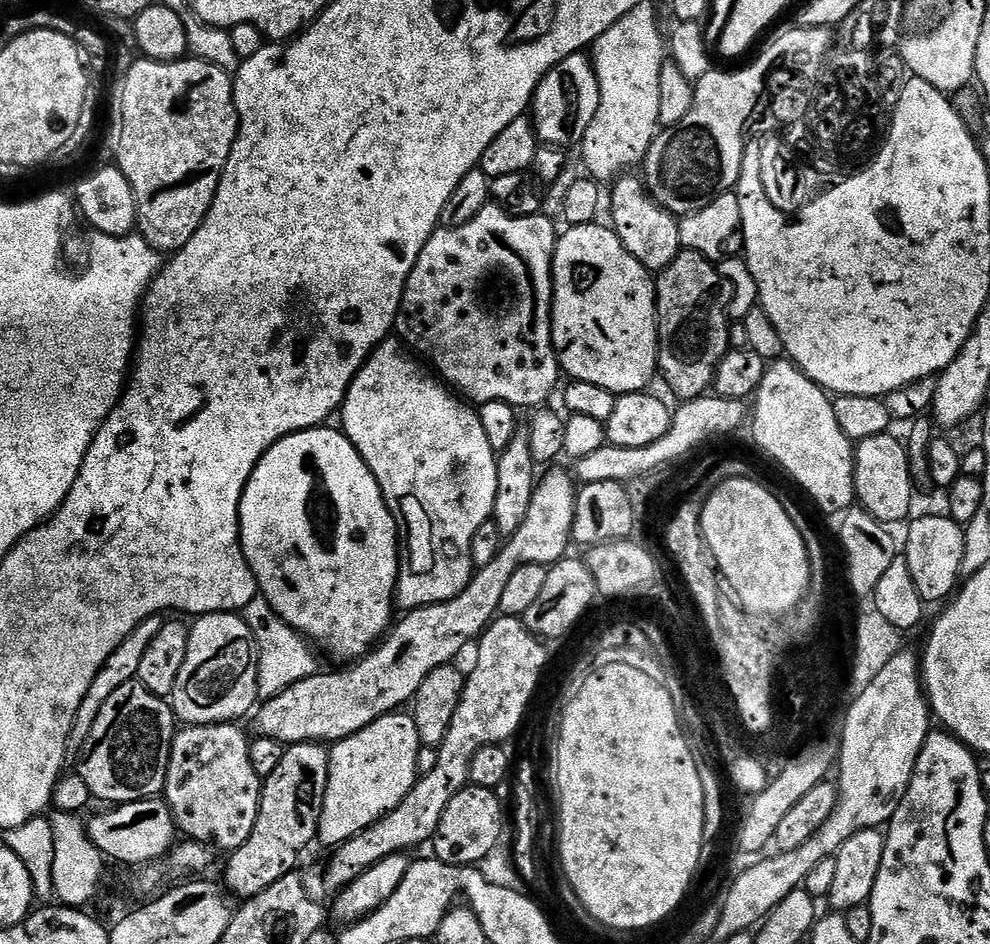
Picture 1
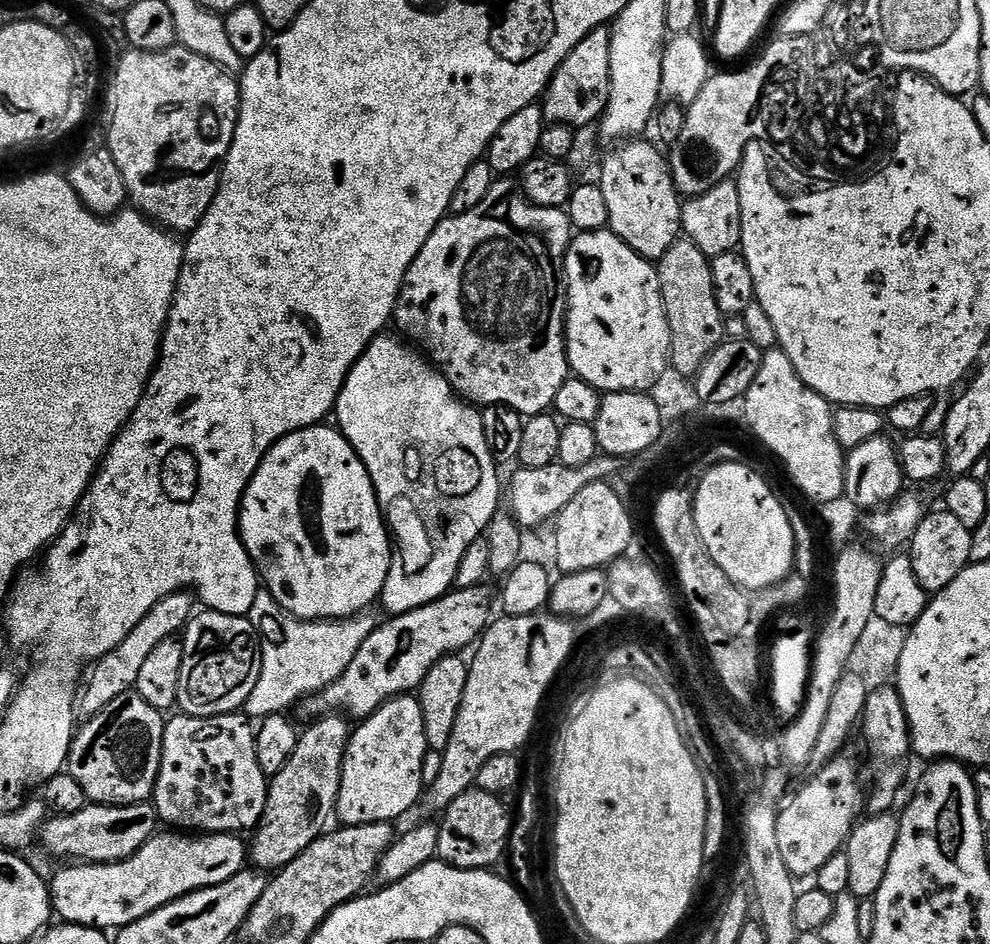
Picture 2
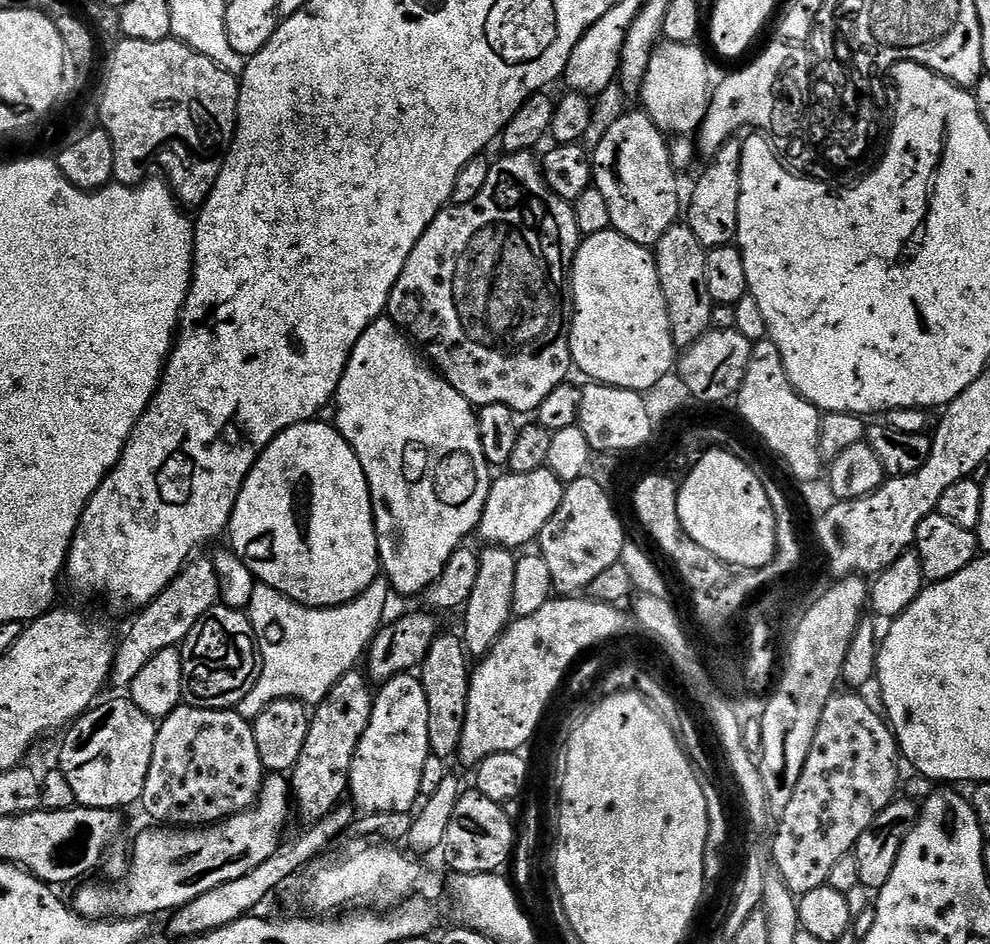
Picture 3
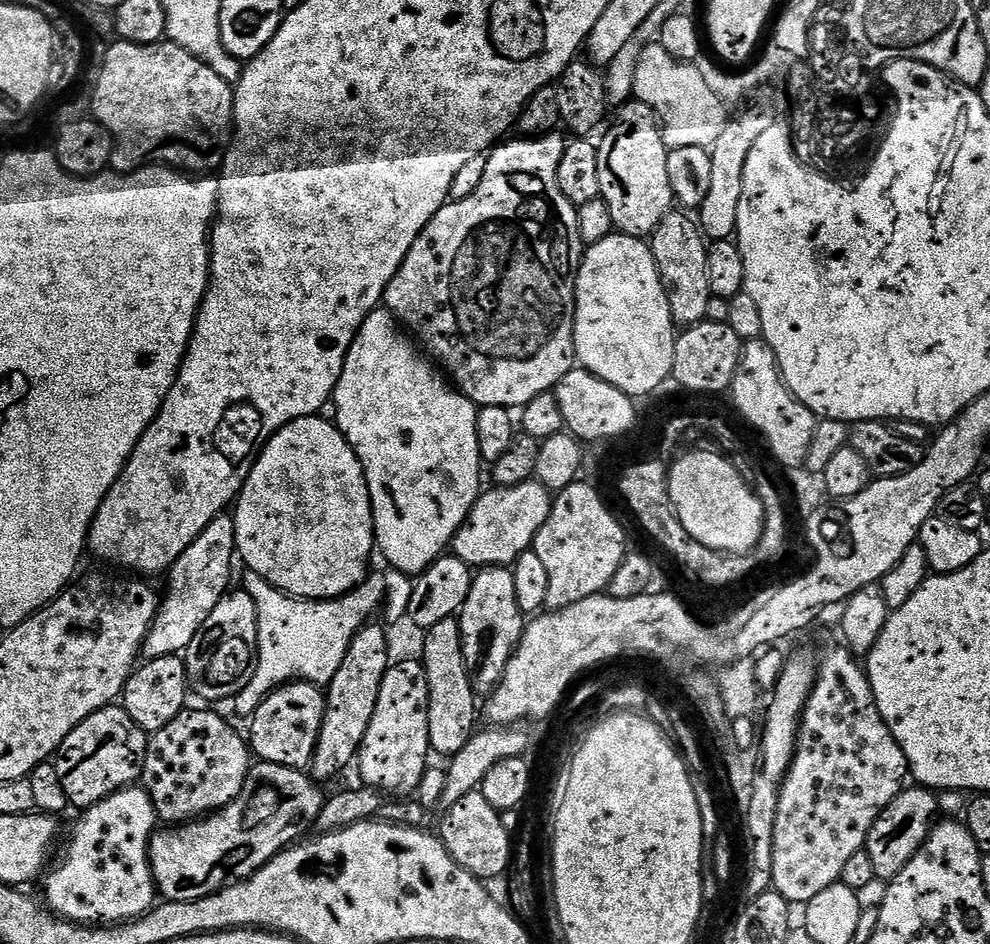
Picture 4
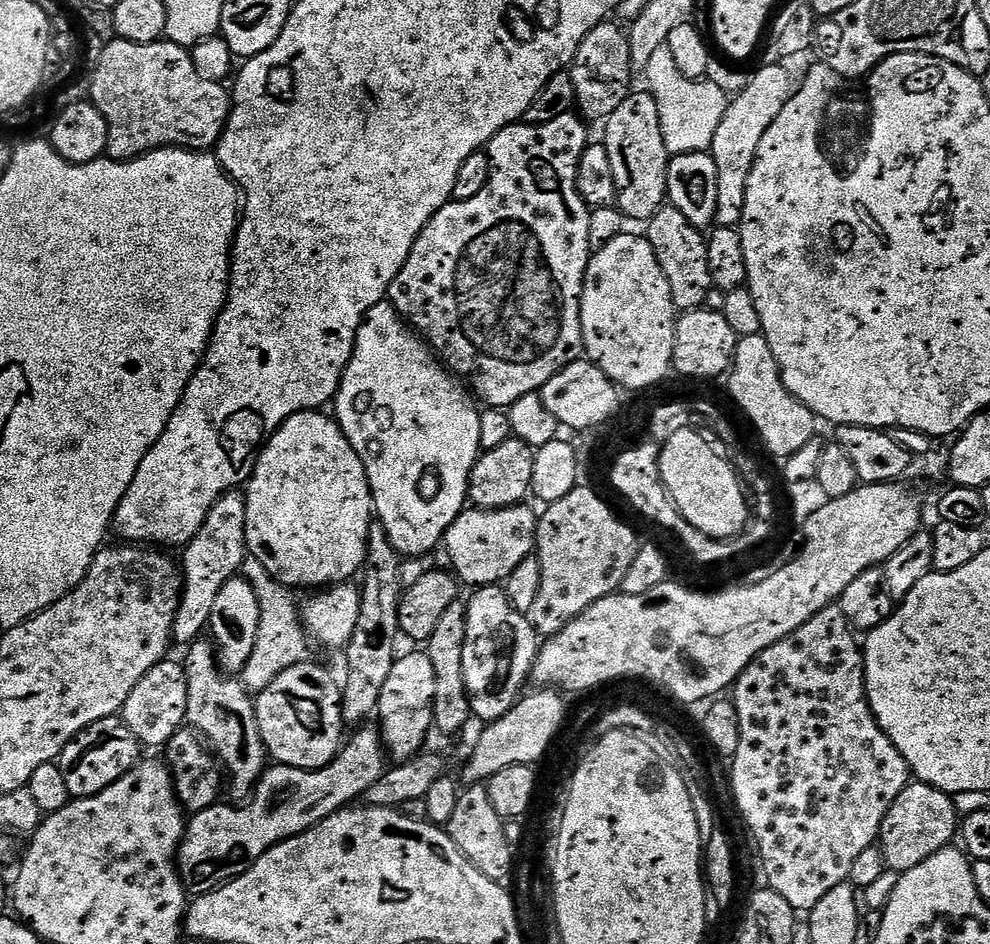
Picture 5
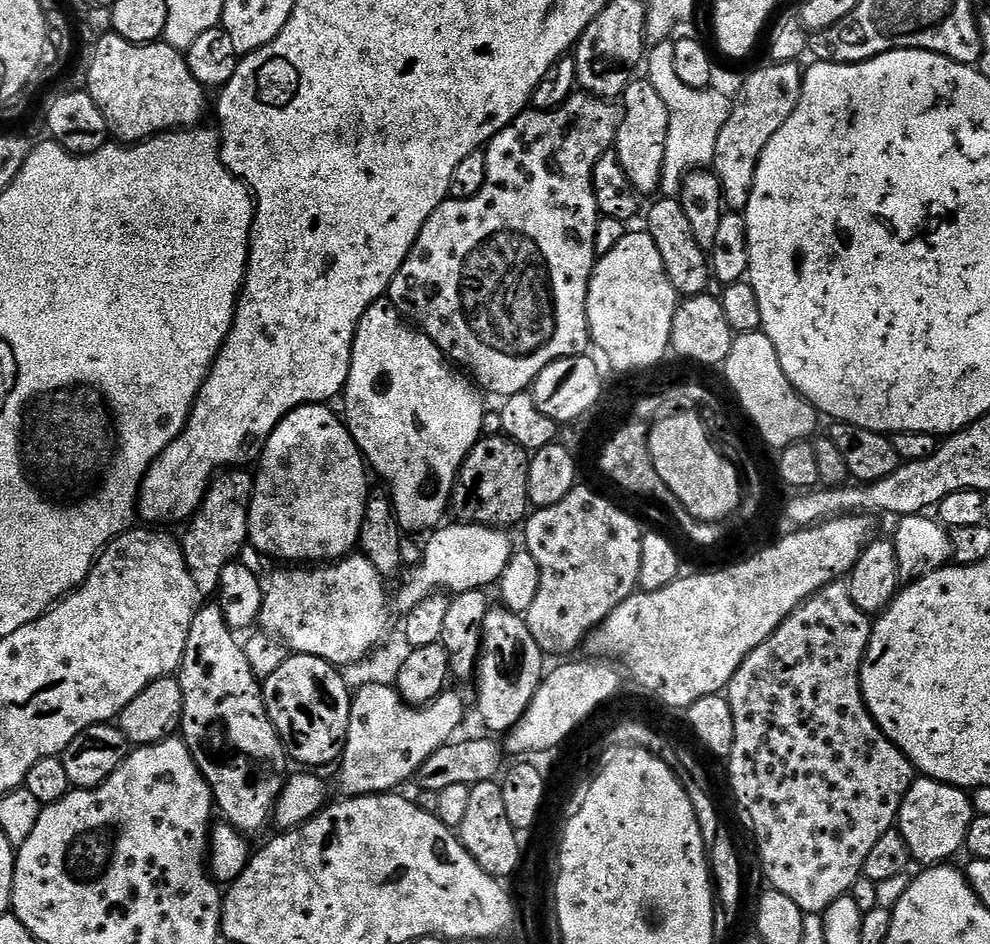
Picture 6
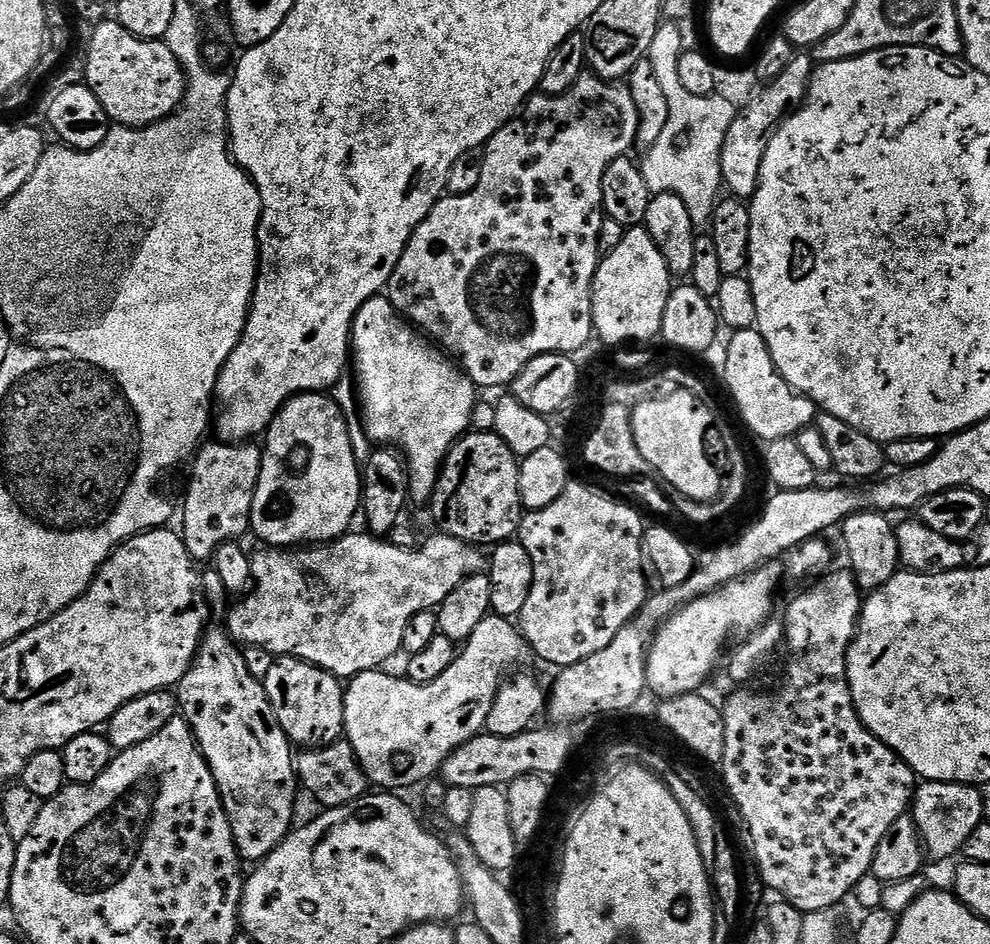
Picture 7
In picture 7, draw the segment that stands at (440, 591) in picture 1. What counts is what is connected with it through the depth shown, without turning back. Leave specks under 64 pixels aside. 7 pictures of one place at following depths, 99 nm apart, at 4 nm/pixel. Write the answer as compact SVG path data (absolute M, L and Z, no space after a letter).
M384 294L370 298L362 310L358 310L352 323L350 348L354 353L356 380L360 383L360 416L364 419L362 427L365 437L373 440L376 446L395 446L399 449L408 466L411 499L431 501L449 452L457 440L472 428L478 403L476 383L459 363L449 359L431 339L425 338L411 323L406 322Z

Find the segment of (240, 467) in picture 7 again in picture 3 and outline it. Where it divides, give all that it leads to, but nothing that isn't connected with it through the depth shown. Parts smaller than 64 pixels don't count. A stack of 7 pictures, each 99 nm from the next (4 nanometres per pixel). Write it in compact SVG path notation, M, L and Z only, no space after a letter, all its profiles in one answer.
M193 559L154 598L146 607L135 613L136 621L128 628L124 637L119 637L116 656L112 660L111 687L131 689L134 678L138 678L142 666L154 658L154 654L162 654L162 650L183 645L184 639L194 630L194 626L211 608L217 607L220 595L220 575L216 572L215 563L211 559Z

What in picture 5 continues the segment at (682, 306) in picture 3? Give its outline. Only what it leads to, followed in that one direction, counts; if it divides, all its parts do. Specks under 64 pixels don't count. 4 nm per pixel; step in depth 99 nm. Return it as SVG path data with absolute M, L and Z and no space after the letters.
M671 206L659 208L651 220L647 221L646 228L646 238L658 258L658 266L662 266L666 282L670 282L670 294L676 309L685 313L705 307L709 303L708 295L713 295L714 292L705 233L690 226L690 222L686 222L685 216L682 215L682 210Z

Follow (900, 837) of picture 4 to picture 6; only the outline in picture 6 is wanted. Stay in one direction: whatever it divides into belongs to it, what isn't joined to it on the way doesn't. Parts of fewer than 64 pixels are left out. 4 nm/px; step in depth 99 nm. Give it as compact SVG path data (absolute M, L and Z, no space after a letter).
M916 778L904 796L900 812L896 815L896 824L908 847L908 855L915 863L917 860L920 866L940 866L951 861L948 859L964 848L973 815L973 797L965 789L956 788L953 784L943 784L940 780Z

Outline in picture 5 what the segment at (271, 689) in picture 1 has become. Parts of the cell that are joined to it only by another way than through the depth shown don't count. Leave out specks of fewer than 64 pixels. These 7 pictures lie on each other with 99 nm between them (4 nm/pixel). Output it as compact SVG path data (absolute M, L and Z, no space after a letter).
M248 556L242 569L242 578L250 582L254 594L258 598L260 607L260 621L258 622L258 638L254 642L254 654L250 654L250 662L246 662L242 673L242 683L250 694L259 694L282 674L282 670L290 670L290 666L305 663L309 659L308 644L310 637L304 630L301 609L291 591L280 584L258 562L258 558Z

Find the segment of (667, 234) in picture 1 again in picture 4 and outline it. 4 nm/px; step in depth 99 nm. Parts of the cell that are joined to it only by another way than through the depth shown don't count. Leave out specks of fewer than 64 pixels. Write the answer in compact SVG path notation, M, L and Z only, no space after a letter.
M633 98L619 112L616 125L598 144L600 199L610 206L617 233L648 238L674 208L670 174L666 172L670 149L664 145L664 133L650 106Z

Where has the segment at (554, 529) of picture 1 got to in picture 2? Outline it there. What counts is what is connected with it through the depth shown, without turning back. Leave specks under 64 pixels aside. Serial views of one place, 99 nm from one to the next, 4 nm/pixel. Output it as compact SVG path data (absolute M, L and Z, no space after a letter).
M488 586L456 588L426 606L410 608L393 615L388 618L392 620L385 624L383 621L372 631L370 638L362 642L362 650L354 654L354 662L346 666L342 678L315 696L309 696L303 701L302 708L312 718L321 714L347 714L349 717L367 718L395 696L415 693L426 674L430 674L432 667L442 657L463 653L463 648L471 649L479 641L493 615L492 604L494 608L494 592Z

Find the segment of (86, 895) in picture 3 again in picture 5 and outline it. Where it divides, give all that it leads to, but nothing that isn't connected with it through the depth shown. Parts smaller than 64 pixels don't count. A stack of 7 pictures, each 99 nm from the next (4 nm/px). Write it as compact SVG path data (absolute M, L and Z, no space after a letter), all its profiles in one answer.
M361 727L359 730L356 730L361 730L361 732L354 733L352 736L352 741L350 741L350 736L350 739L347 741L347 743L341 747L339 754L337 754L335 758L331 760L324 768L318 769L317 772L307 772L301 768L291 768L285 764L276 764L275 766L265 767L263 776L261 776L258 783L256 783L254 795L247 802L241 803L244 804L241 806L241 808L235 808L235 806L232 804L224 804L225 802L217 802L211 804L206 810L195 813L195 815L193 815L191 819L187 821L184 830L184 840L180 844L180 851L178 853L180 880L182 883L184 883L185 889L187 889L187 891L191 893L193 897L201 896L207 892L213 892L215 888L220 887L222 884L227 884L228 881L233 880L235 876L242 875L242 873L244 873L244 871L246 871L251 864L258 862L258 858L262 858L262 854L266 854L266 850L270 850L275 844L279 844L282 840L288 840L291 838L291 836L302 834L306 830L310 830L318 822L322 822L325 818L327 818L327 816L333 816L333 814L336 812L349 807L349 805L351 805L353 802L359 801L361 797L363 797L364 792L366 790L370 790L370 786L374 786L374 782L378 782L384 776L386 771L386 763L384 764L384 760L386 761L386 749L379 731L377 731L375 727L363 728L364 727Z

